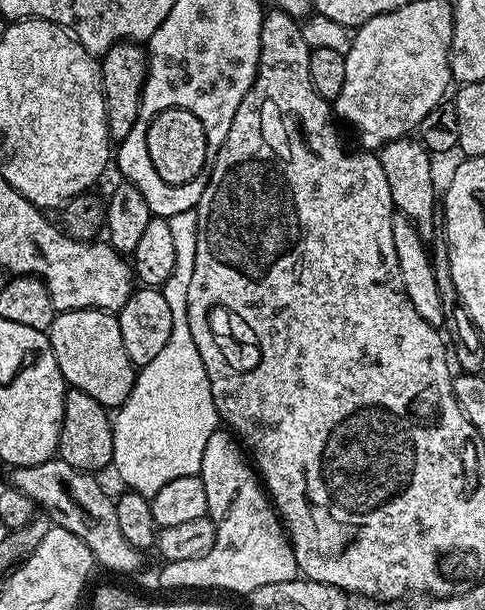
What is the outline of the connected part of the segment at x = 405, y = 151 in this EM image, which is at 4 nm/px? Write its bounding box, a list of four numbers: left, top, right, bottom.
[377,137,437,240]

